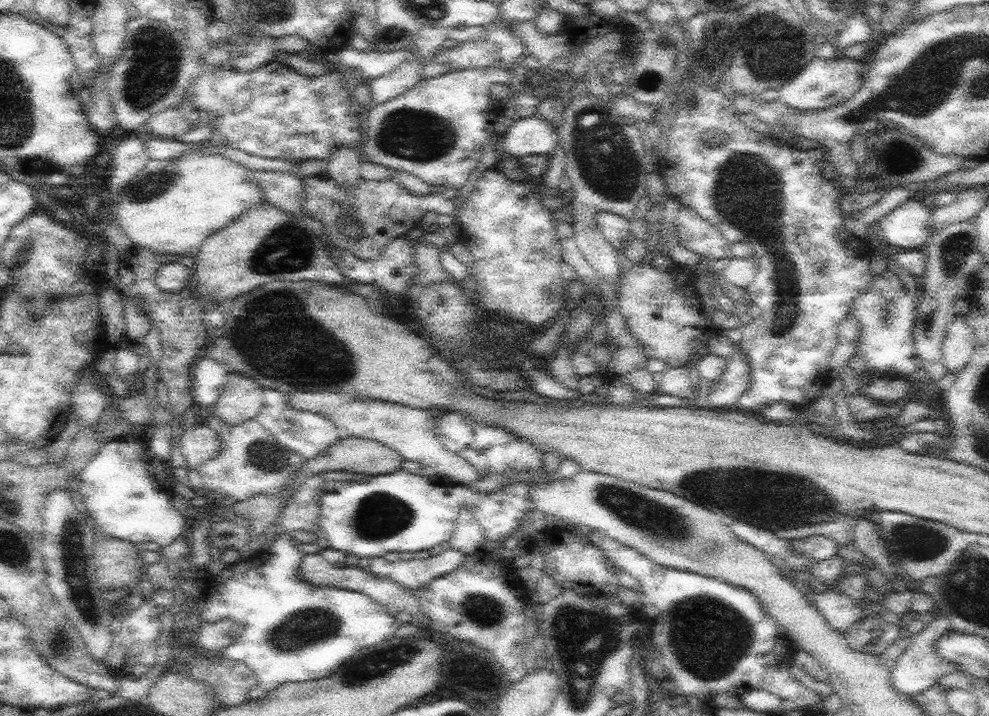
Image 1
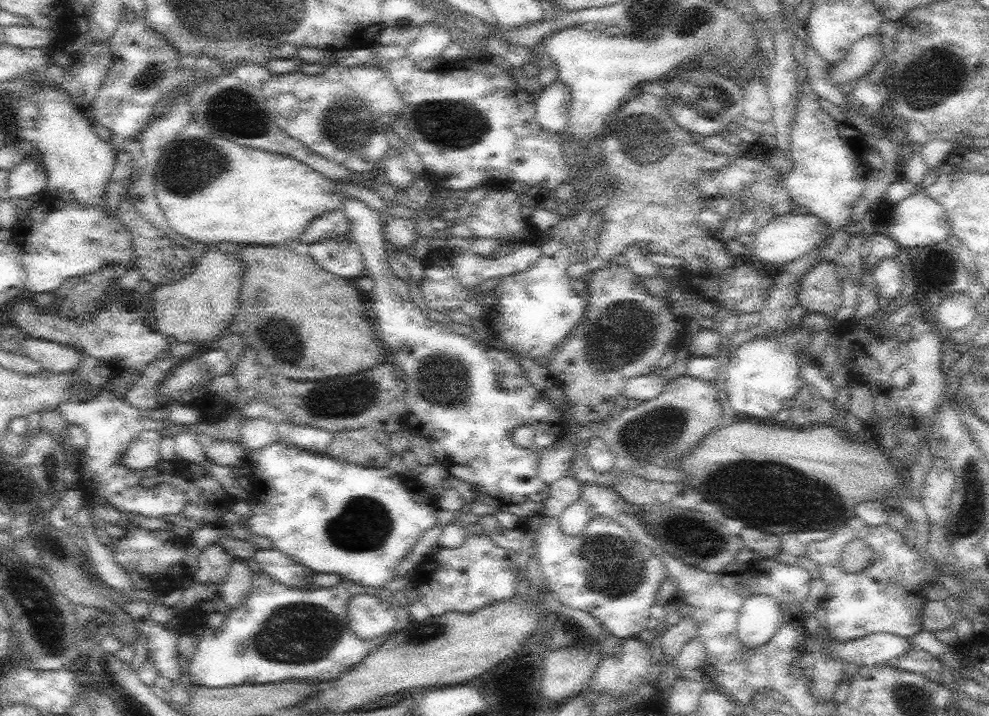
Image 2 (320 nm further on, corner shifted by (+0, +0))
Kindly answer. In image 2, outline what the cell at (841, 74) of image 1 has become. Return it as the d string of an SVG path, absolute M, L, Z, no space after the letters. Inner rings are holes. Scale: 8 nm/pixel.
M881 32L876 35L868 35L858 40L846 53L845 59L838 64L832 64L828 78L837 86L840 83L851 83L854 79L859 80L872 67L886 55L882 51L880 43Z

